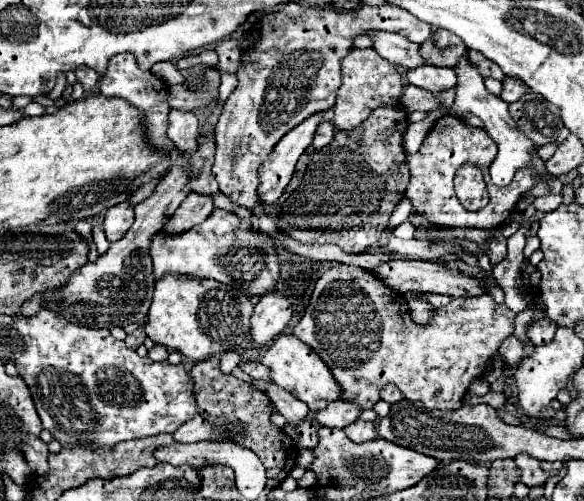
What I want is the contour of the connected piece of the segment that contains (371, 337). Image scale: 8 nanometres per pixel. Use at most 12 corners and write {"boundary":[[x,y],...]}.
{"boundary":[[336,264],[294,334],[360,410],[390,382],[456,410],[514,316],[490,294],[426,326]]}

